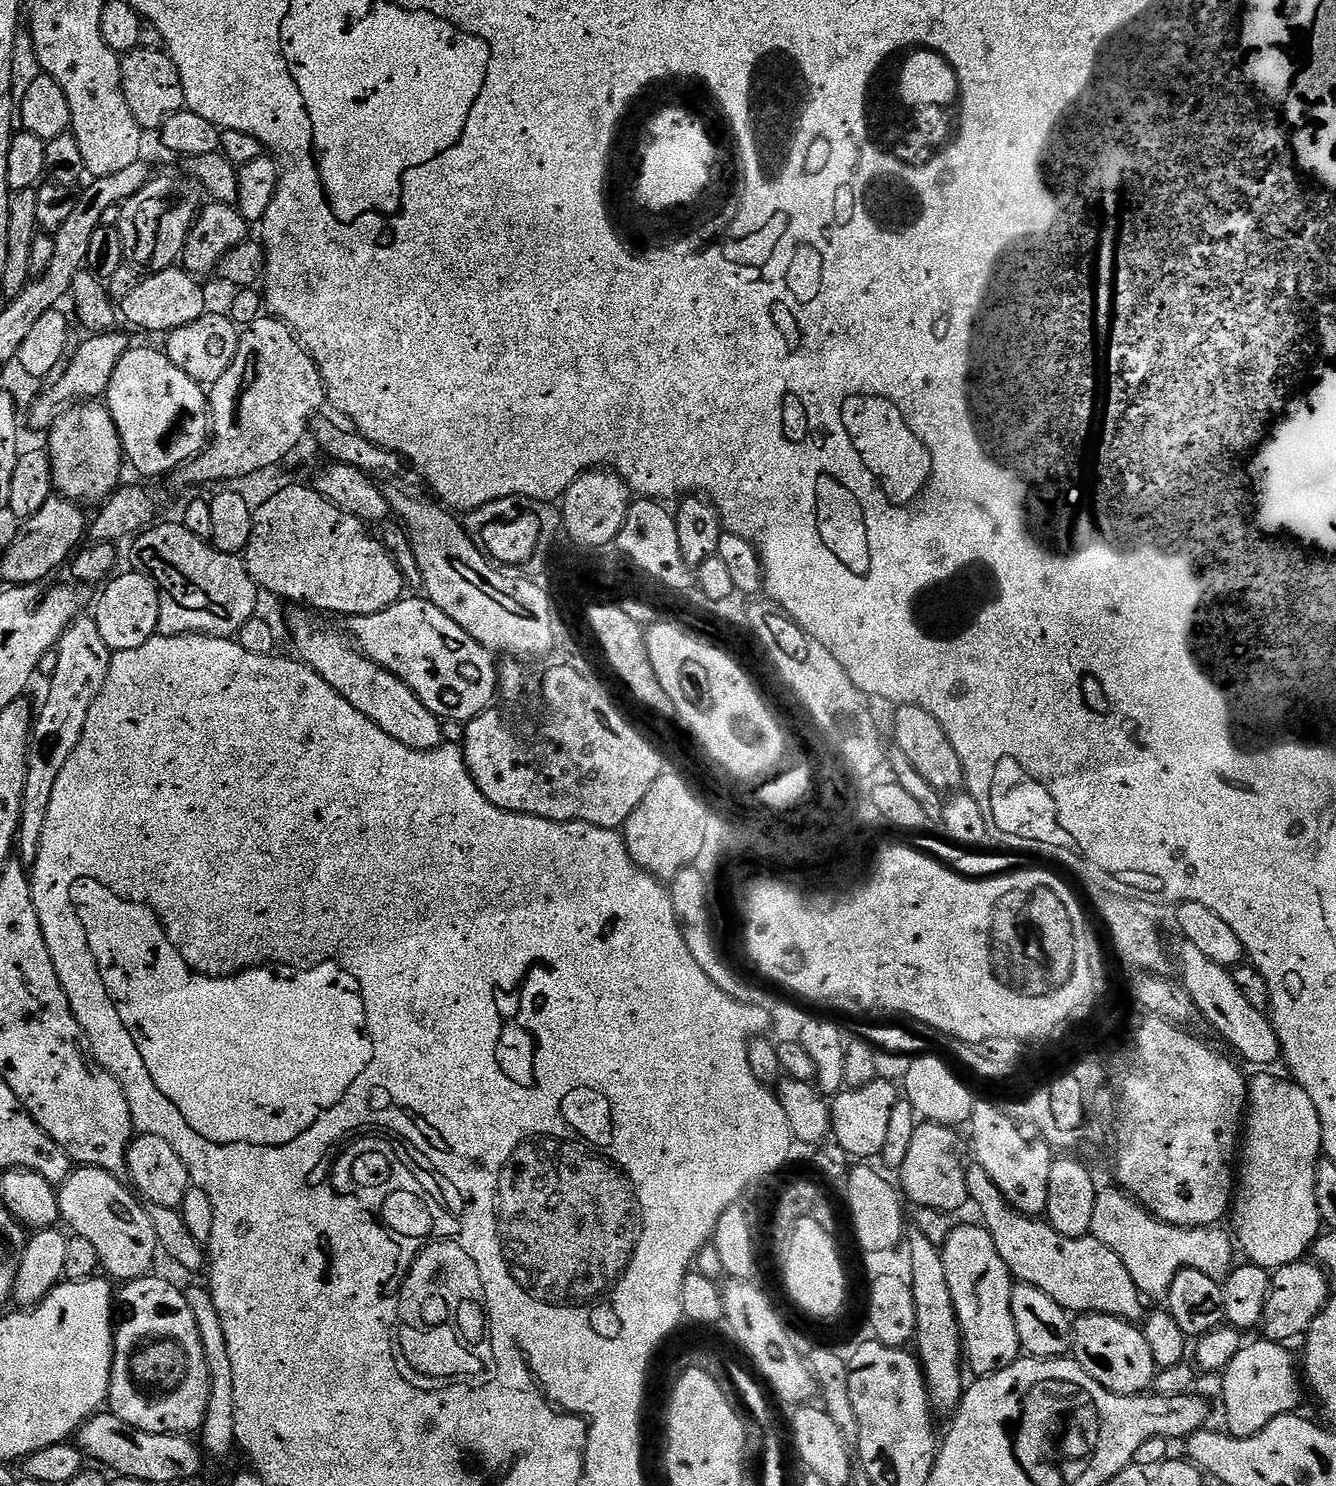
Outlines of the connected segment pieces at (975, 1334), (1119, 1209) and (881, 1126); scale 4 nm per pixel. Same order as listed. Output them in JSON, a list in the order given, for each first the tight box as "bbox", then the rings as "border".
[{"bbox":[942,1222,1022,1378],"border":[[[960,1222],[946,1238],[942,1251],[946,1282],[950,1286],[954,1310],[960,1323],[962,1356],[967,1371],[979,1378],[1006,1370],[1006,1366],[1021,1359],[1022,1349],[1010,1306],[1014,1277],[1006,1262],[1002,1262],[994,1246],[994,1238],[990,1238],[990,1234],[979,1223]]]},{"bbox":[1090,1186,1251,1297],"border":[[[1116,1186],[1111,1187],[1101,1187],[1096,1193],[1090,1234],[1098,1242],[1110,1246],[1110,1250],[1122,1258],[1122,1266],[1130,1270],[1130,1278],[1134,1278],[1138,1290],[1145,1297],[1167,1297],[1174,1278],[1183,1268],[1202,1270],[1202,1274],[1223,1282],[1232,1269],[1242,1269],[1251,1264],[1244,1250],[1239,1246],[1234,1248],[1233,1237],[1229,1233],[1227,1236],[1223,1227],[1183,1228],[1167,1224],[1165,1220],[1159,1220],[1147,1212],[1127,1192]]]},{"bbox":[831,1078,898,1162],"border":[[[877,1078],[874,1082],[870,1082],[870,1086],[848,1088],[831,1097],[831,1135],[836,1138],[849,1158],[868,1162],[871,1161],[871,1156],[879,1157],[882,1146],[886,1146],[886,1133],[890,1127],[890,1114],[898,1099],[898,1088],[897,1085],[895,1088],[890,1081],[884,1079]]]}]

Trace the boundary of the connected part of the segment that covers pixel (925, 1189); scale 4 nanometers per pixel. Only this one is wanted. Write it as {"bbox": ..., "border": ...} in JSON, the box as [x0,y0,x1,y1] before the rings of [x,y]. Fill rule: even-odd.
{"bbox":[898,1123,969,1214],"border":[[[917,1123],[906,1162],[902,1162],[898,1170],[899,1187],[907,1199],[908,1196],[912,1199],[913,1205],[956,1214],[963,1204],[969,1203],[966,1164],[965,1161],[960,1161],[960,1156],[956,1153],[956,1136],[952,1132],[955,1131],[946,1124]]]}

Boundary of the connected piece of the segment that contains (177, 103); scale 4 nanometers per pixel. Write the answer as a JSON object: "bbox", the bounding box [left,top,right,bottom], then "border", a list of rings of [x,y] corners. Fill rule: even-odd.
{"bbox":[120,47,185,130],"border":[[[138,47],[132,52],[123,53],[120,56],[120,73],[126,106],[130,106],[130,114],[134,114],[140,129],[158,130],[174,113],[185,111],[182,78],[167,51]]]}

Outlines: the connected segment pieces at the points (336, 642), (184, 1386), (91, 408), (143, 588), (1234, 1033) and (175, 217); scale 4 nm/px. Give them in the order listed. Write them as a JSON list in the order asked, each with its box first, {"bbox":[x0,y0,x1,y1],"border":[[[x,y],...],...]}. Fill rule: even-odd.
[{"bbox":[288,606,445,749],"border":[[[296,606],[288,616],[288,628],[292,631],[292,640],[296,643],[299,659],[319,674],[323,680],[330,682],[354,710],[366,714],[370,722],[374,722],[390,738],[402,742],[414,749],[438,748],[445,743],[444,725],[440,717],[436,716],[392,672],[388,672],[380,664],[365,656],[363,652],[355,647],[344,648],[350,644],[349,637],[344,636],[336,628],[315,628],[312,625],[311,611]]]},{"bbox":[107,1275,210,1436],"border":[[[156,1275],[127,1281],[115,1297],[112,1377],[107,1407],[113,1416],[143,1432],[188,1436],[199,1433],[208,1413],[210,1377],[206,1354],[202,1350],[202,1338],[198,1338],[198,1322],[194,1322],[194,1313],[186,1306],[184,1292]]]},{"bbox":[46,403,126,506],"border":[[[103,403],[72,404],[53,422],[46,437],[48,437],[46,451],[52,459],[52,483],[59,495],[65,496],[68,500],[75,500],[84,506],[89,506],[88,504],[96,506],[107,500],[117,488],[121,487],[120,475],[123,474],[124,468],[126,469],[124,447],[120,441],[116,424]]]},{"bbox":[94,571,160,654],"border":[[[121,571],[113,575],[103,585],[104,593],[96,604],[96,612],[94,611],[98,630],[113,654],[122,650],[138,650],[138,646],[157,635],[160,626],[160,587],[147,572],[135,571]]]},{"bbox":[1174,939,1281,1066],"border":[[[1181,939],[1179,943],[1176,956],[1174,952],[1174,964],[1180,967],[1178,980],[1188,991],[1190,998],[1194,998],[1194,1006],[1198,1006],[1207,1027],[1209,1029],[1212,1027],[1245,1065],[1248,1063],[1272,1066],[1268,1064],[1274,1063],[1275,1060],[1277,1063],[1281,1059],[1280,1044],[1276,1041],[1276,1034],[1272,1030],[1271,1019],[1261,1009],[1250,1006],[1246,998],[1242,998],[1242,990],[1234,986],[1234,978],[1229,969],[1218,966],[1218,962],[1210,962],[1210,958],[1206,958],[1206,954],[1202,954],[1202,950],[1194,946],[1194,942]]]},{"bbox":[118,175,202,274],"border":[[[153,175],[148,184],[138,190],[138,194],[125,200],[118,208],[118,227],[125,261],[137,264],[148,274],[171,268],[181,259],[188,232],[202,207],[202,192],[196,181],[187,175],[179,175]]]}]

